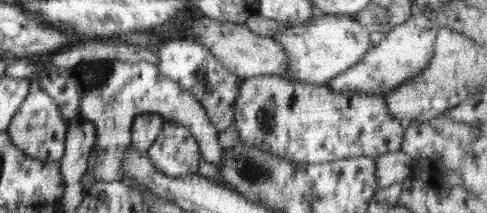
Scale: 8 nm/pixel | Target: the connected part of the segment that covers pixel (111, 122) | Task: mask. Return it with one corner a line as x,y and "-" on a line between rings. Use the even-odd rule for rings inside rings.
111,59
104,71
97,71
96,83
91,87
87,84
87,91
83,91
79,111
81,117
91,121
97,129
97,138
88,158
88,172
93,173
97,181
113,182
123,180
122,160
127,146
132,144
132,124
135,118
144,114
159,114
167,123
177,124
188,128
197,139
200,154
205,162
213,163
217,168
222,165
223,148
218,140
217,129
211,124
201,103
187,90
183,90
179,83
168,79
160,70
147,60
123,62

